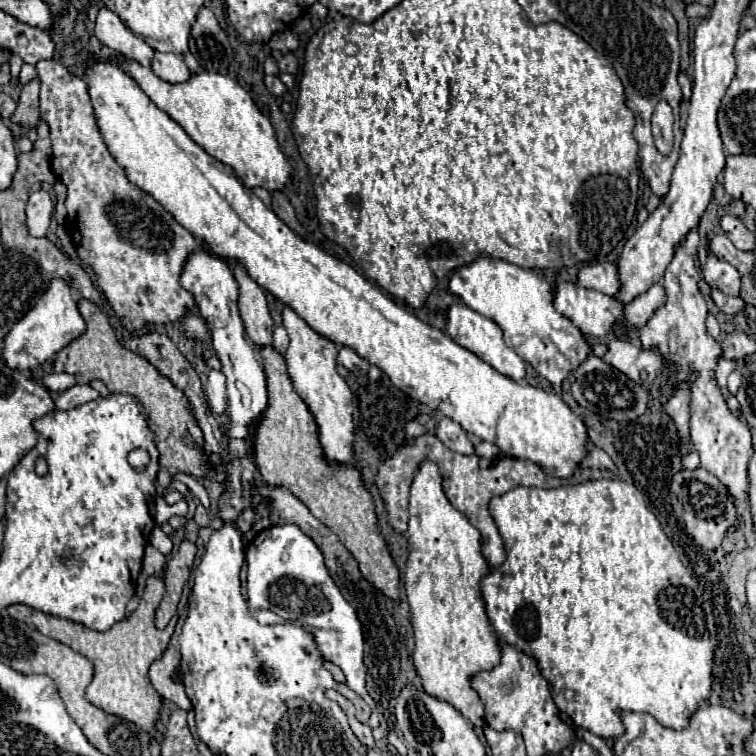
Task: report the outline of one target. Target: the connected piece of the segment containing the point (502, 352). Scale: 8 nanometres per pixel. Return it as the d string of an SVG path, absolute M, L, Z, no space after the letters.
M458 302L458 304L452 304L452 306L448 308L446 334L448 334L454 342L458 342L460 346L464 346L466 350L478 354L478 358L482 358L486 364L490 364L490 366L492 366L494 370L498 370L500 374L504 374L504 376L508 376L508 378L512 378L512 380L516 380L516 382L520 382L520 380L524 378L524 374L526 374L526 372L524 372L524 360L522 360L514 350L510 350L510 348L504 344L500 326L498 326L496 322L492 322L492 320L480 316L478 312L474 312L474 310L468 308L466 304L460 304L460 302Z

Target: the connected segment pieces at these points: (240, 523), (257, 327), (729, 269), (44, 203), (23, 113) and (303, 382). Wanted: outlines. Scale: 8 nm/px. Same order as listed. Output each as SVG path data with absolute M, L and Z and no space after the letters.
M249 508L243 511L238 518L236 519L236 527L240 530L242 536L242 542L249 542L245 538L245 534L249 531L252 527L252 518L255 518L256 511L254 508Z
M232 262L234 276L238 278L240 284L240 296L238 296L238 308L240 308L240 318L244 322L244 330L248 338L256 346L268 346L272 344L272 328L274 320L268 310L266 294L262 286L258 286L246 272L246 268L240 262Z
M708 256L704 268L702 268L704 280L720 290L726 296L738 296L740 294L740 274L734 266L730 266L724 260L716 260L716 256Z
M38 190L30 194L26 204L26 226L30 236L36 236L36 238L46 236L52 210L54 210L52 196L46 190Z
M40 80L28 82L22 92L16 106L16 112L12 116L12 122L20 124L22 128L36 128L40 122L40 110L38 110L38 92L40 92Z
M284 308L282 312L284 328L290 336L290 346L284 352L288 376L300 394L300 398L310 408L314 422L318 426L318 440L322 444L324 460L336 462L336 464L350 464L354 458L354 402L352 402L352 390L346 384L346 380L336 372L336 346L328 338L314 332L292 308Z

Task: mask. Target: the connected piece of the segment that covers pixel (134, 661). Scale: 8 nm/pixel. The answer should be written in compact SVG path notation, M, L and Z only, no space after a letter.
M150 576L146 580L144 594L140 598L138 608L124 620L116 622L110 630L106 632L96 632L88 630L82 624L76 624L72 620L64 620L58 616L50 616L44 612L38 612L26 604L12 604L8 606L8 614L20 622L26 622L28 626L38 628L44 636L54 638L62 644L68 644L74 648L74 642L78 644L78 652L86 656L94 664L94 678L86 688L86 700L90 700L94 706L116 714L124 720L134 722L142 730L152 730L160 708L162 708L162 698L160 694L152 688L148 680L148 668L150 664L162 656L162 652L168 648L170 642L170 631L175 629L178 615L175 615L166 626L169 630L158 630L154 626L154 614L164 596L164 582L158 576Z

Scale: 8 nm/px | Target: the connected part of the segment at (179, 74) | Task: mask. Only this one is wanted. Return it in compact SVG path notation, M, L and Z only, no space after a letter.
M154 52L152 72L166 82L186 82L186 78L190 78L190 70L186 68L182 56L172 52Z

